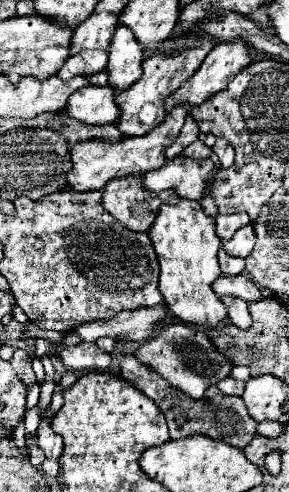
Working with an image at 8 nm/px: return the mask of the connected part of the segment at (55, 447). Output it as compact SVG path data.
M41 419L39 429L37 429L37 445L45 453L47 459L57 461L63 453L63 439L59 435L55 435L55 431L51 429L51 425L45 419Z

